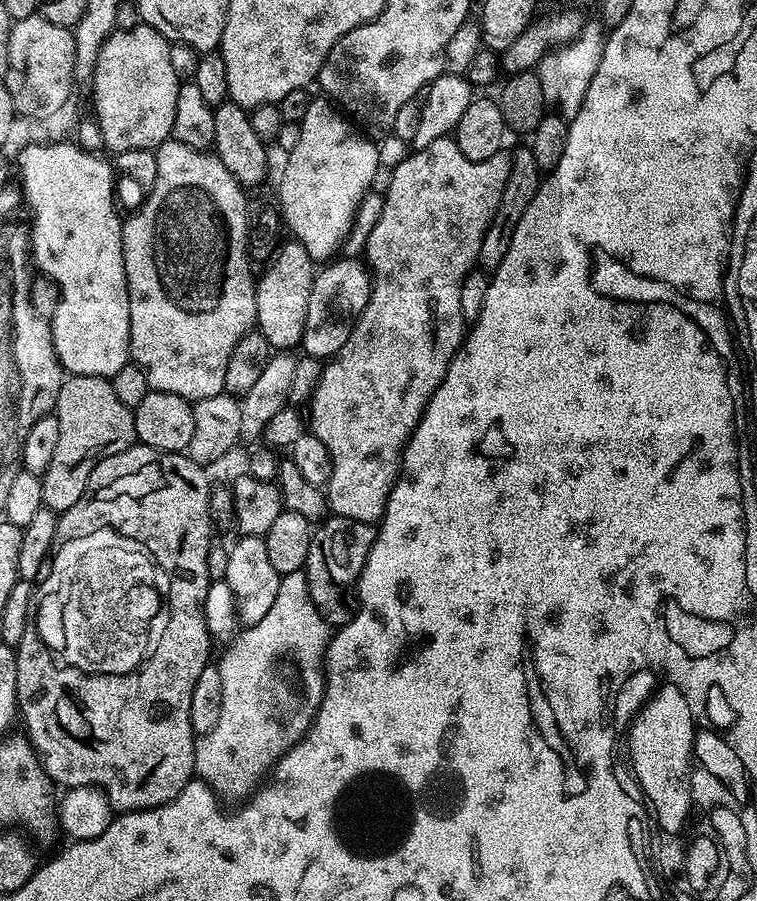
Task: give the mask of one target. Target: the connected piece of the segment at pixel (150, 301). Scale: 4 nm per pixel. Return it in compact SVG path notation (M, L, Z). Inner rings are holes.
M169 138L155 149L156 161L158 162L158 178L154 178L154 186L147 193L148 196L144 200L144 205L133 214L132 217L125 219L122 224L122 254L124 255L124 269L126 270L126 286L128 287L128 297L130 298L130 338L128 339L128 351L130 360L133 364L140 365L146 374L146 382L149 389L153 392L165 392L166 394L178 394L182 399L189 402L195 402L202 398L214 398L224 392L224 383L226 382L226 362L230 362L230 354L234 351L234 346L238 346L238 338L242 338L247 332L253 331L256 322L256 282L257 277L252 276L253 261L248 255L248 206L250 203L249 197L244 197L245 189L240 183L233 178L230 170L226 170L226 166L222 166L222 162L215 154L207 154L194 150L190 146L186 146L182 142L178 142L174 138Z

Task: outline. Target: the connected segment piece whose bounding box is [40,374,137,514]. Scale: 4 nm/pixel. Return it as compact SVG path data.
M65 375L54 409L58 418L58 443L50 466L46 466L40 477L43 507L57 514L70 510L82 498L94 466L102 458L110 458L110 454L118 454L137 443L132 413L133 409L122 406L114 395L109 377Z

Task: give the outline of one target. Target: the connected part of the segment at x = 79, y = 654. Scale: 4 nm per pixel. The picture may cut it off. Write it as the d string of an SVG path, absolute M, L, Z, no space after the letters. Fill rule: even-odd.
M116 524L101 525L100 528L84 532L84 536L63 541L51 557L50 572L51 568L53 588L45 594L44 604L35 605L34 627L38 630L42 642L46 642L46 646L52 651L57 664L78 670L87 676L91 672L110 672L113 677L116 677L118 672L128 672L126 676L136 676L136 672L140 672L140 668L144 668L144 664L148 664L148 660L152 660L152 656L160 652L160 640L164 640L164 632L168 632L168 624L172 624L172 580L176 580L176 576L172 576L172 572L164 568L164 560L160 560L160 556L156 556L156 552L148 548L148 540L140 540L140 536L132 536L132 532L116 528Z

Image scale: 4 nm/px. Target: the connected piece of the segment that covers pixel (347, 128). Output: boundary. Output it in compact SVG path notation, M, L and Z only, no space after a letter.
M316 98L309 99L306 106L306 118L302 118L299 122L301 133L299 135L298 143L295 145L294 150L287 153L286 159L288 160L284 164L284 177L280 180L280 200L278 199L278 207L280 215L284 217L284 222L287 231L296 239L296 241L303 246L305 250L310 254L310 258L314 262L327 261L330 257L333 257L341 249L349 231L352 227L352 223L355 218L356 210L359 208L359 204L365 195L373 187L372 179L376 176L376 171L381 171L381 165L379 162L379 150L375 143L371 144L367 140L369 137L365 135L363 131L331 99L328 98Z

